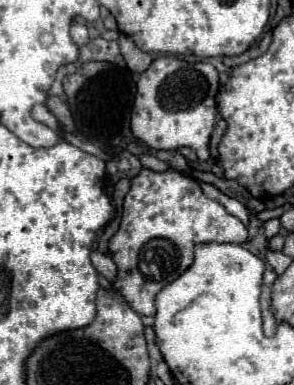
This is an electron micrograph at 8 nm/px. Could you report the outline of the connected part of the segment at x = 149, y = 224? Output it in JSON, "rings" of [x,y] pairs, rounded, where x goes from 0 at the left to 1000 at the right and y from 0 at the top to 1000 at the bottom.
{"rings":[[[480,439],[480,449],[446,465],[446,491],[425,506],[405,600],[371,621],[371,662],[398,688],[384,751],[412,761],[412,771],[473,818],[527,818],[527,766],[636,704],[656,683],[656,642],[704,626],[820,636],[840,626],[840,590],[806,564],[779,558],[752,527],[697,512],[684,486],[656,465],[622,460],[609,444],[575,439],[561,449],[527,449],[514,439]]]}

